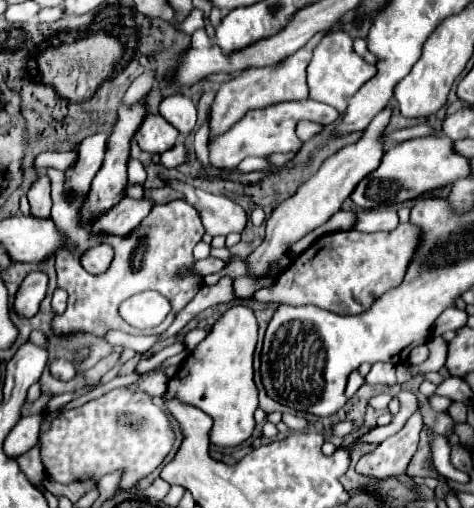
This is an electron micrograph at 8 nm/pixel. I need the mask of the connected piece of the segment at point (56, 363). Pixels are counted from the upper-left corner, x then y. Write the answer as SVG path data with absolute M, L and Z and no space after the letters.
M53 359L53 361L49 363L49 371L51 371L51 375L53 375L55 379L61 379L61 381L69 381L69 379L73 379L75 373L77 373L75 365L73 365L71 361L67 361L67 359Z

